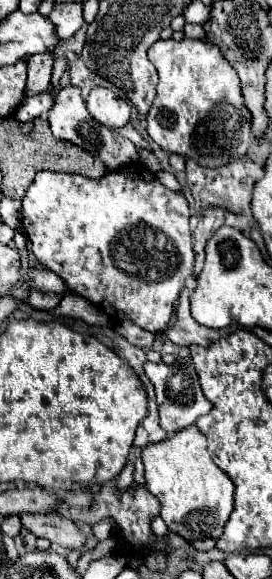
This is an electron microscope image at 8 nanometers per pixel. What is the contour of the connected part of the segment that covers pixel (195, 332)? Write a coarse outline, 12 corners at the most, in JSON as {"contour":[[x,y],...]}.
{"contour":[[181,292],[177,320],[166,330],[178,346],[210,346],[239,329],[200,326],[190,312],[189,293]]}

